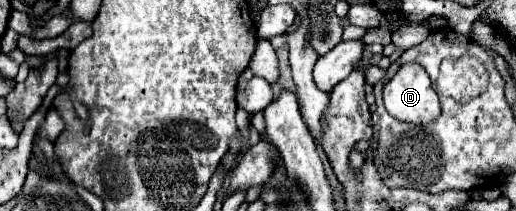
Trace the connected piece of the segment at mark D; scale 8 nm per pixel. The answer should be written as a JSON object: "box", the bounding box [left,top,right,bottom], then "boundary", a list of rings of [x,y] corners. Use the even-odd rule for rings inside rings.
{"box":[382,63,440,125],"boundary":[[[418,63],[402,65],[384,85],[382,97],[392,117],[414,125],[430,123],[440,111],[438,93],[432,89],[426,69]]]}

